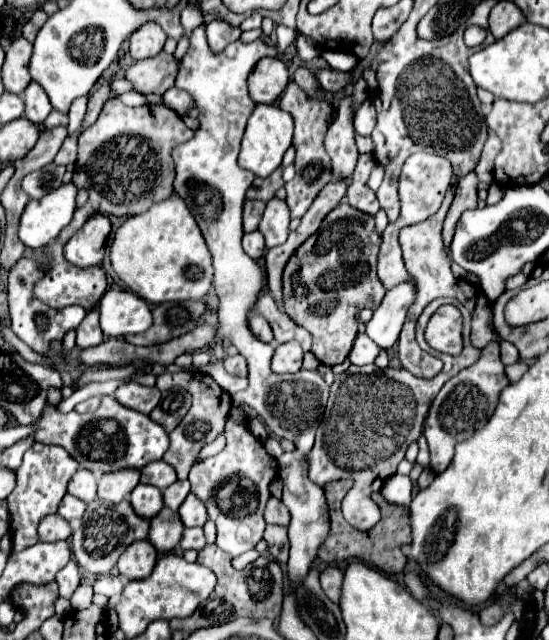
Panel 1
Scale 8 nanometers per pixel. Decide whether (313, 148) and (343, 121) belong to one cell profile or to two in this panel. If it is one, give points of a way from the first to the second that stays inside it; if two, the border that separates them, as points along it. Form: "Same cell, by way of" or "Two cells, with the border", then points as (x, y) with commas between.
Two cells, with the border (329, 127), (327, 129), (323, 143), (326, 152), (330, 155), (331, 158), (331, 173), (333, 173), (334, 178)

